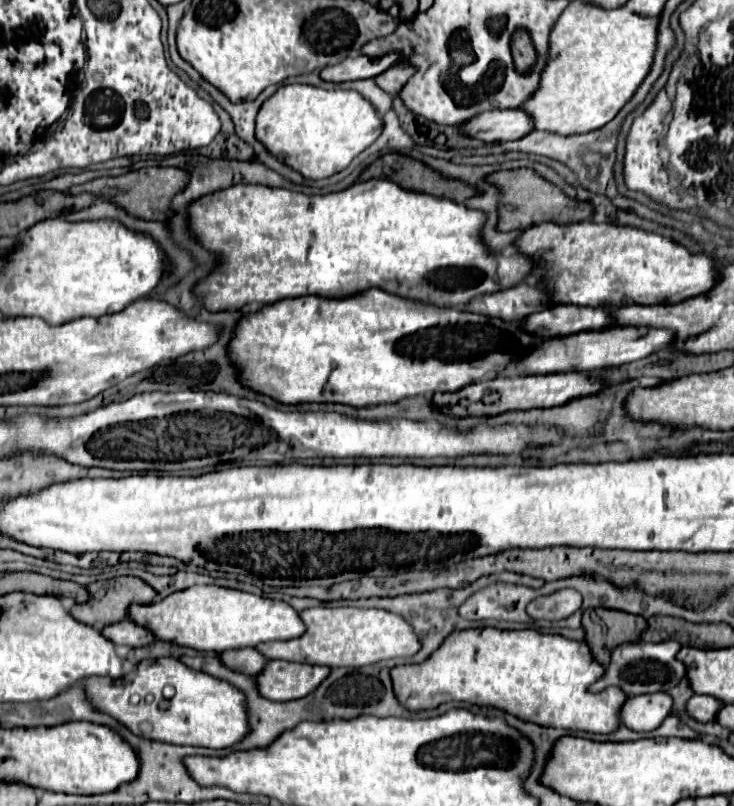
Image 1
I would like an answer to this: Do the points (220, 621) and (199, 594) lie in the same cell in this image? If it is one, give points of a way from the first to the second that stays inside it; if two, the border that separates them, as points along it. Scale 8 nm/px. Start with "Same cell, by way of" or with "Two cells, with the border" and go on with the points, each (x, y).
Same cell, by way of (216, 609)

